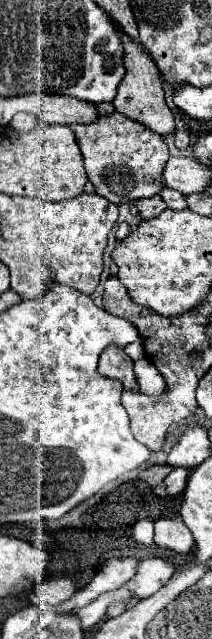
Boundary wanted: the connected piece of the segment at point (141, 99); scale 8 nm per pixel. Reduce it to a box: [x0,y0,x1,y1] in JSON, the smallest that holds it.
[113,35,175,137]

